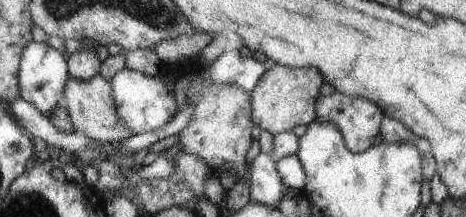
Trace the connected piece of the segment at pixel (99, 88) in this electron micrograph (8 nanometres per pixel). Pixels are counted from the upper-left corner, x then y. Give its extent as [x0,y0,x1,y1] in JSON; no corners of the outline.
[61,73,132,144]

